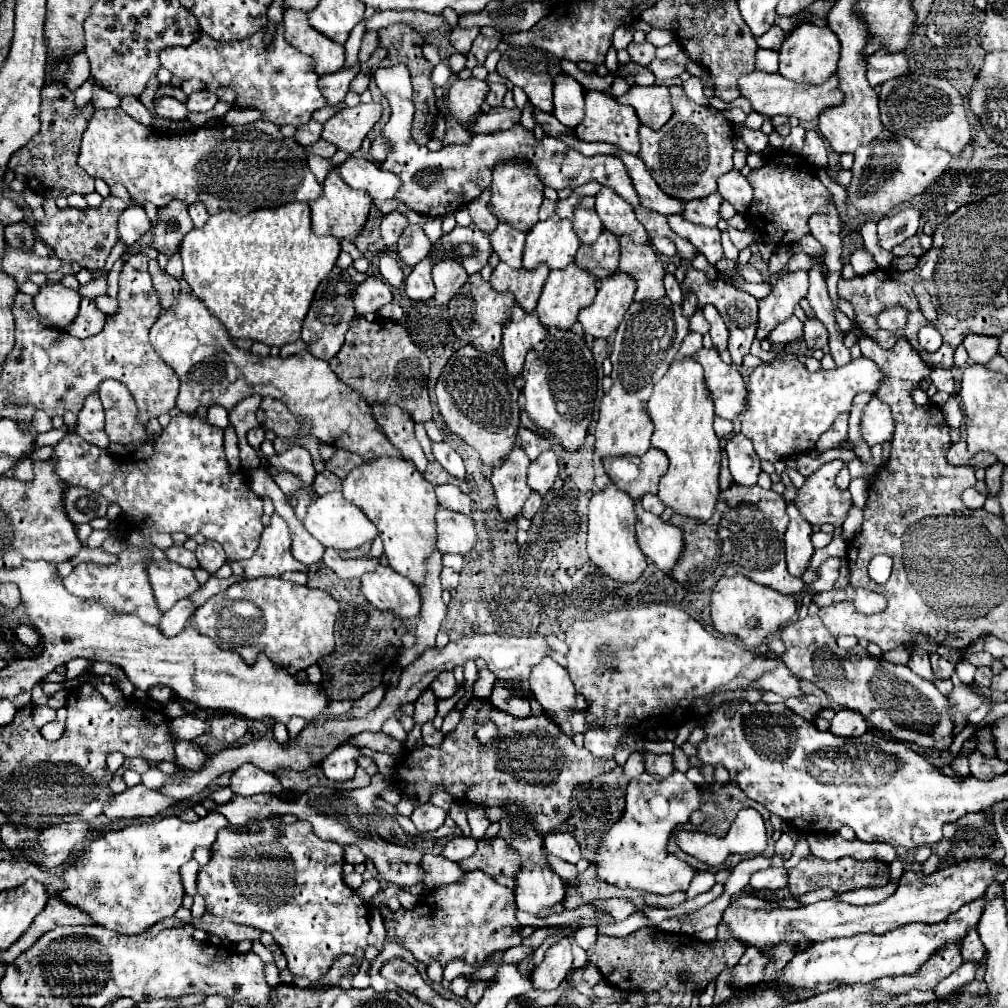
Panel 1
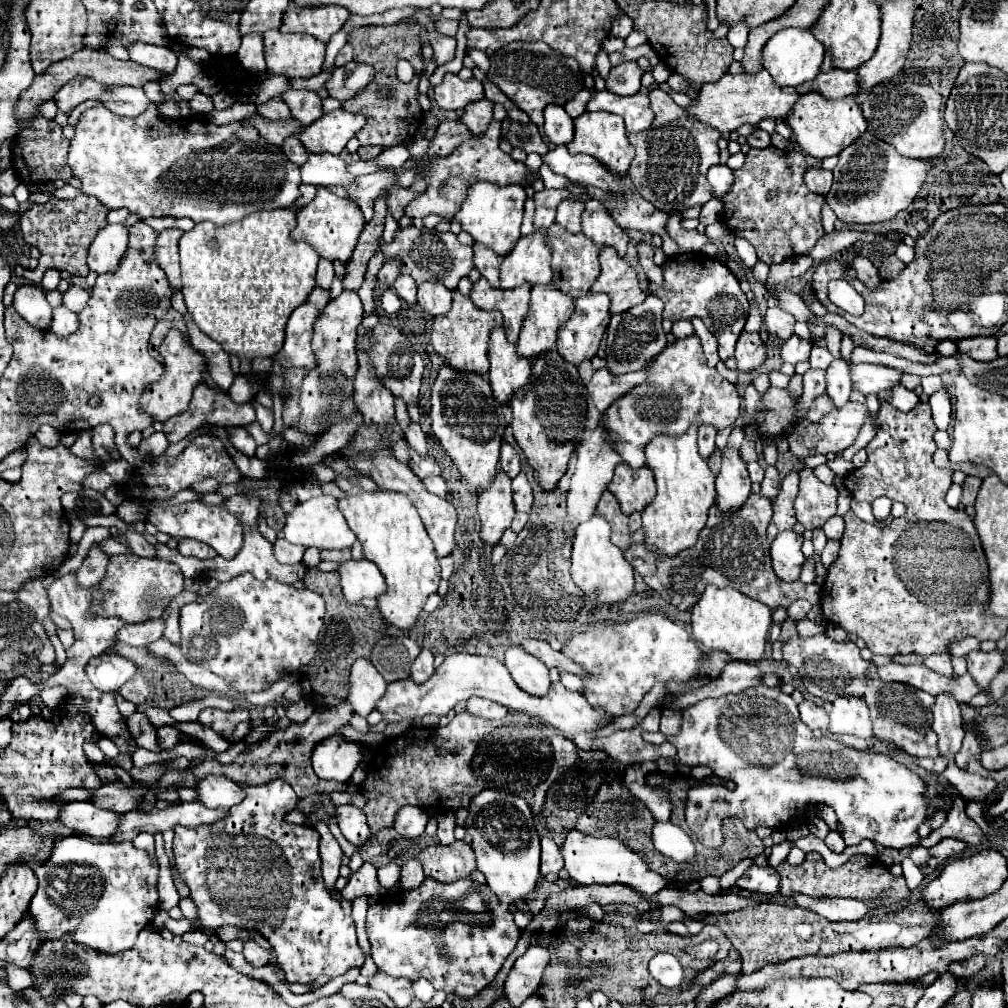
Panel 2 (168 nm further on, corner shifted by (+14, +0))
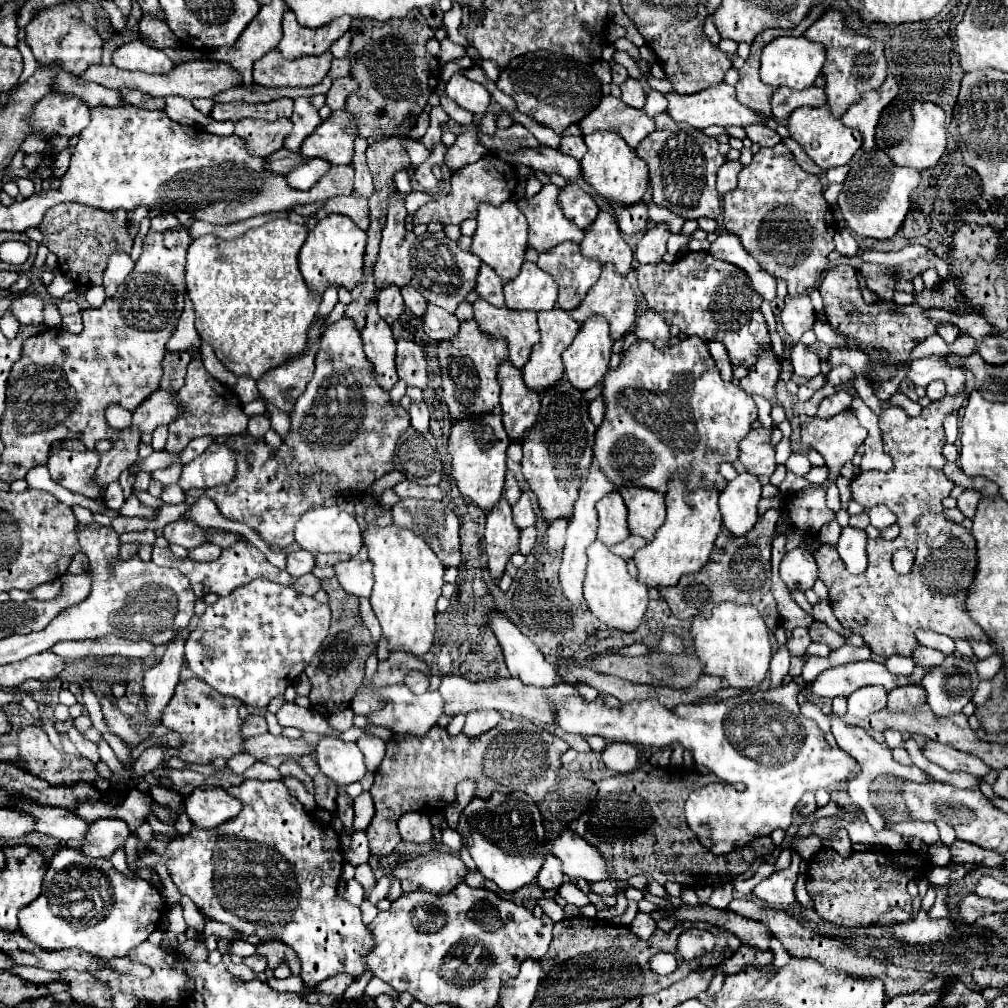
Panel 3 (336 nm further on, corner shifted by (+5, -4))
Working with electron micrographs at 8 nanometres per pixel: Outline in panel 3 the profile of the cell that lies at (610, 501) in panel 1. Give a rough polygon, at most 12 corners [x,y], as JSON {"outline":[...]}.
{"outline":[[601,541],[589,549],[585,603],[613,631],[631,633],[647,589]]}

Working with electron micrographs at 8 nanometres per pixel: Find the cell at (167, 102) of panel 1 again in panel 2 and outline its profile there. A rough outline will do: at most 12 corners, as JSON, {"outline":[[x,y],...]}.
{"outline":[[110,87],[98,97],[110,111],[136,117],[150,99],[142,87]]}

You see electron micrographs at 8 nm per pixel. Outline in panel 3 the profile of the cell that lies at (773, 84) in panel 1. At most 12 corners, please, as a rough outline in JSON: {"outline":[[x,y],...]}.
{"outline":[[719,83],[691,95],[665,93],[675,123],[747,127],[763,123]]}

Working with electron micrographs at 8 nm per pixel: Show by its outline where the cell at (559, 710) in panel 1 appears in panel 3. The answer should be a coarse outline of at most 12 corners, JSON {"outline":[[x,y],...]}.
{"outline":[[501,611],[487,625],[511,677],[535,687],[561,681],[535,643]]}

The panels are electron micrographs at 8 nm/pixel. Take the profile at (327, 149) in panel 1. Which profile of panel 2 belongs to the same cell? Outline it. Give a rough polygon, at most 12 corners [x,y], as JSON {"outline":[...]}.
{"outline":[[286,139],[284,153],[292,163],[304,165],[310,153],[298,141]]}

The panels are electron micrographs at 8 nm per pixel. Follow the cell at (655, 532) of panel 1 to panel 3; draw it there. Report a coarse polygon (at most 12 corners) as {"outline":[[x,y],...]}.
{"outline":[[619,491],[597,503],[599,539],[611,547],[629,537]]}

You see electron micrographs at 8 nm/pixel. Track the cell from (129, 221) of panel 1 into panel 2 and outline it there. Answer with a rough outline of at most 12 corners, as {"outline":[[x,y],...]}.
{"outline":[[106,225],[88,251],[88,267],[114,271],[128,247],[128,227]]}

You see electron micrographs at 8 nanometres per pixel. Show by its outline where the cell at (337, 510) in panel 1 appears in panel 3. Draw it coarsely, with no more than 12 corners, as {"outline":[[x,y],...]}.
{"outline":[[337,505],[305,511],[295,541],[309,553],[363,547],[361,527]]}

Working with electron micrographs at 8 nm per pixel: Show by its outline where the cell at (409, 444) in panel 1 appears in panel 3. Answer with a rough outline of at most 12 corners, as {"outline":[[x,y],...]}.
{"outline":[[367,305],[361,333],[377,383],[389,391],[397,383],[395,339]]}

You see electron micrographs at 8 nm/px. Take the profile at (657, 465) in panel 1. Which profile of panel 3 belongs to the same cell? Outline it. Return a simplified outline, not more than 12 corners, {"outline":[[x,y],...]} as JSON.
{"outline":[[621,487],[629,533],[651,543],[665,521],[665,495]]}

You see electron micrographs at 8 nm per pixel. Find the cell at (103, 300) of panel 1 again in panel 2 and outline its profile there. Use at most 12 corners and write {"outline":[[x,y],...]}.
{"outline":[[72,285],[64,293],[64,305],[80,313],[88,305],[88,291]]}

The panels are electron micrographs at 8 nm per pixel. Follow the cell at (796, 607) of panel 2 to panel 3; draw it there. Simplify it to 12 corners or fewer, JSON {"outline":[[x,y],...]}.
{"outline":[[793,629],[785,643],[789,655],[803,657],[811,643],[809,629]]}

